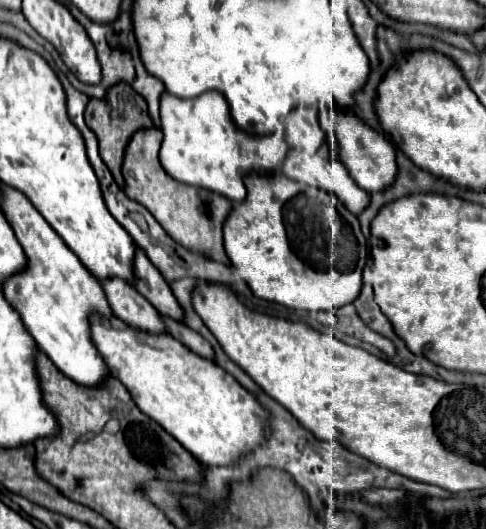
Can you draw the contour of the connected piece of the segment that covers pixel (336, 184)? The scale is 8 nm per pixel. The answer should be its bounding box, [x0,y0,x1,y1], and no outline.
[284,146,368,216]

